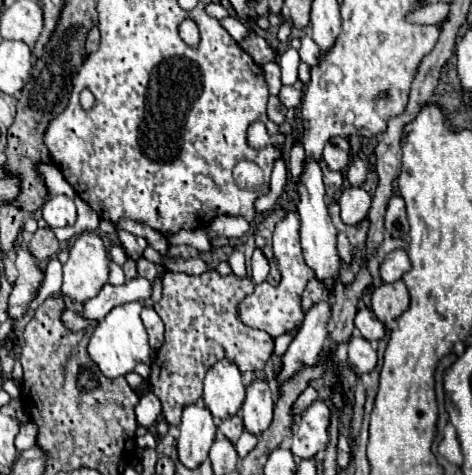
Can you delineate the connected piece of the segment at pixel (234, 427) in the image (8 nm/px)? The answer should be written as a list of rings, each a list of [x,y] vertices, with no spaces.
[[[236,414],[236,416],[228,418],[228,420],[224,420],[218,430],[220,430],[220,434],[226,436],[230,442],[236,442],[238,436],[244,432],[244,422],[240,420],[240,414]]]

